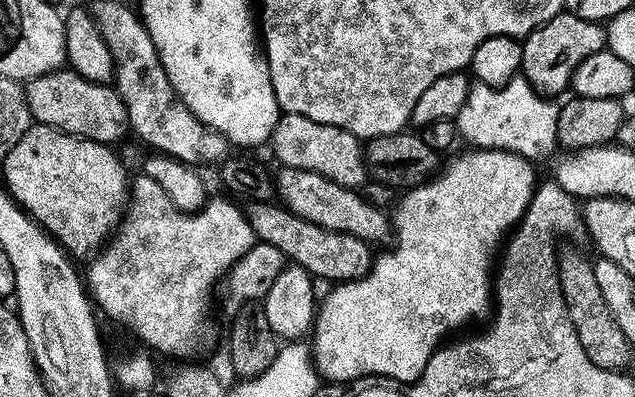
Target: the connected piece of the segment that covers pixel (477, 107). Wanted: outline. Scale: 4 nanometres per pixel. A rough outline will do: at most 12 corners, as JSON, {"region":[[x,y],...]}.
{"region":[[516,76],[453,121],[486,148],[556,149],[559,106]]}

